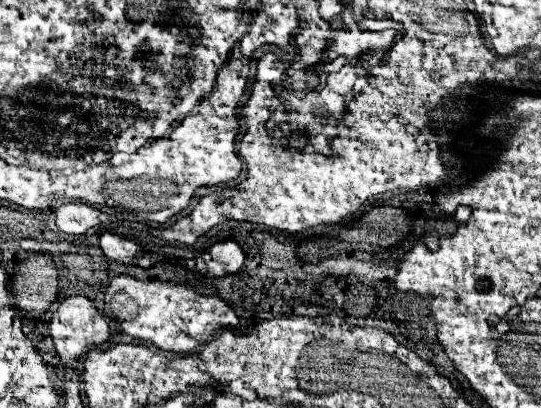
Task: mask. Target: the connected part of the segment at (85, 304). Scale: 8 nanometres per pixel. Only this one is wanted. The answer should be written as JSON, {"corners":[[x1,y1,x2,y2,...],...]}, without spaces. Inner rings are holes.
{"corners":[[83,295,63,299,59,303,59,307,55,309,55,313,51,315,49,329,51,329,51,339,55,343,55,351,61,357,63,365,71,365,75,359,83,357,89,351,89,347,109,341,109,325,105,321,105,317]]}

